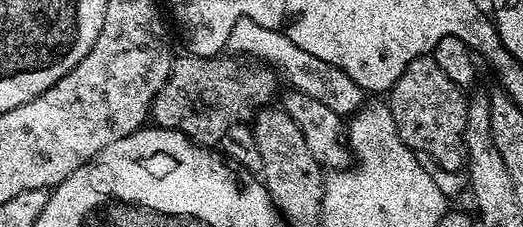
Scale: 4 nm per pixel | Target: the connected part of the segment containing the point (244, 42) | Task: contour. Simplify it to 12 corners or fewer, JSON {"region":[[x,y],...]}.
{"region":[[248,17],[227,50],[340,116],[365,98],[345,72]]}

